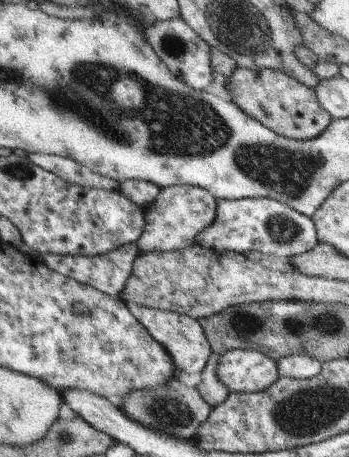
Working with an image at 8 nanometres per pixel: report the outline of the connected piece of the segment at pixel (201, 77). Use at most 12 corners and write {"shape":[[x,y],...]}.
{"shape":[[181,16],[153,21],[150,44],[190,87],[213,82],[209,44]]}

